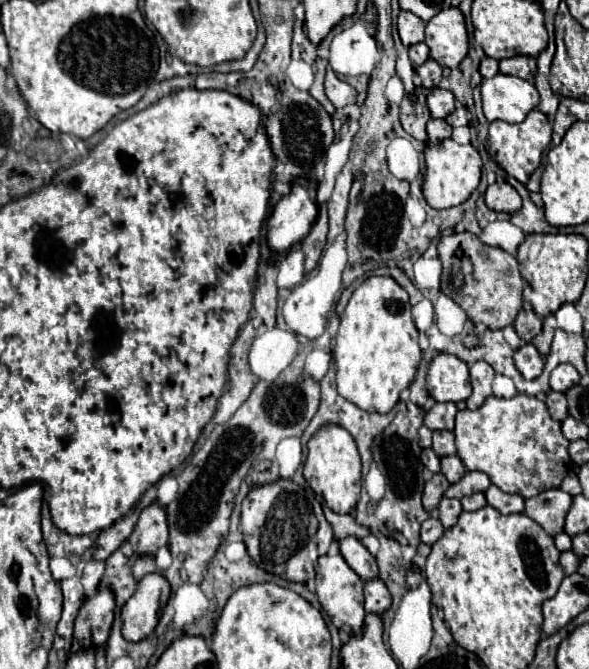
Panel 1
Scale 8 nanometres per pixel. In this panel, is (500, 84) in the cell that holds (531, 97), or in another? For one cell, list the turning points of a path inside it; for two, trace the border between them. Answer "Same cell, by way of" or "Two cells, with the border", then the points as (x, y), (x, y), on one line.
Same cell, by way of (515, 92)

